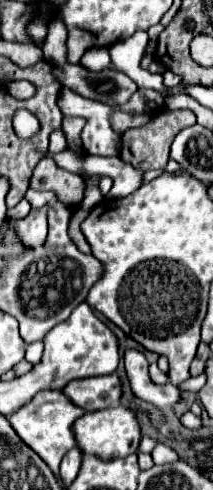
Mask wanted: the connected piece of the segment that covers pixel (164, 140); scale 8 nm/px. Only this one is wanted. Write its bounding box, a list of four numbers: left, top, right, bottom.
[121,108,195,170]

